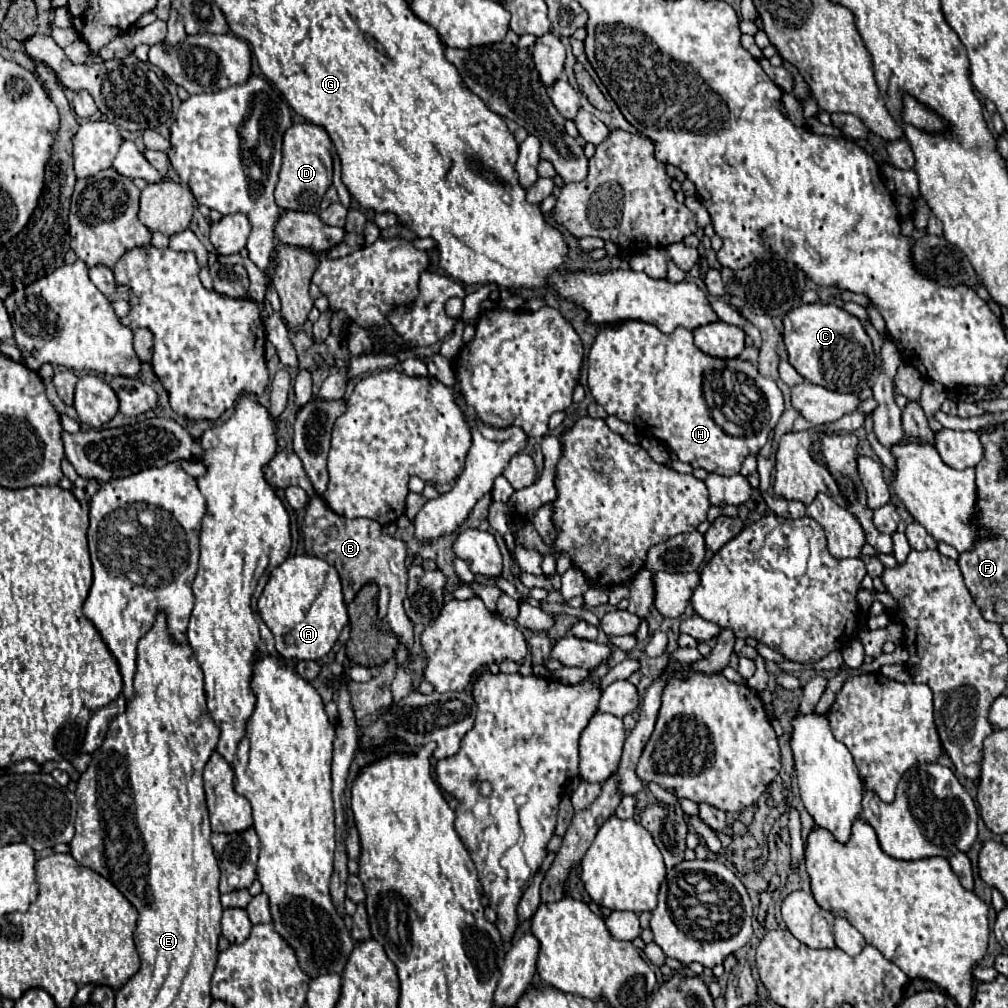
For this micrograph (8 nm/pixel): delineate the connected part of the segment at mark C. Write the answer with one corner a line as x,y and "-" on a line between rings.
803,304
783,318
783,340
791,366
811,384
837,392
859,392
875,370
875,352
861,322
833,304

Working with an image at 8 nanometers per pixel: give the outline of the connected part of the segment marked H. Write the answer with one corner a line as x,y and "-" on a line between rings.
631,320
627,324
621,324
617,328
601,328
599,330
599,336
595,338
595,344
591,348
591,354
589,354
589,378
587,378
587,384
589,384
589,390
593,394
593,398
607,410
607,414
613,414
617,416
621,422
627,422
627,424
633,424
637,428
637,432
641,432
639,436
647,436
647,438
655,438
659,442
663,442
671,452
677,454
677,458
685,464
691,464
693,468
703,468
711,474
721,474
721,476
733,476
741,470
741,464
747,456
757,456
757,452
765,446
767,438
769,438
769,432
777,426
781,414
783,414
783,394
779,390
779,386
771,380
771,378
765,378
761,376
753,364
741,360
741,358
735,358
735,360
721,360
721,358
713,358
705,352
701,352
695,344
693,344
693,334
691,330
679,326
675,328
673,334
657,334
657,328
651,326
651,324
645,324
645,322
637,322
637,320

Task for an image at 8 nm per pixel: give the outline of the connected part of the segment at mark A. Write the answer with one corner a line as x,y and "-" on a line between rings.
291,556
279,564
259,598
259,614
275,636
275,648
285,660
319,660
349,624
339,574
315,556

